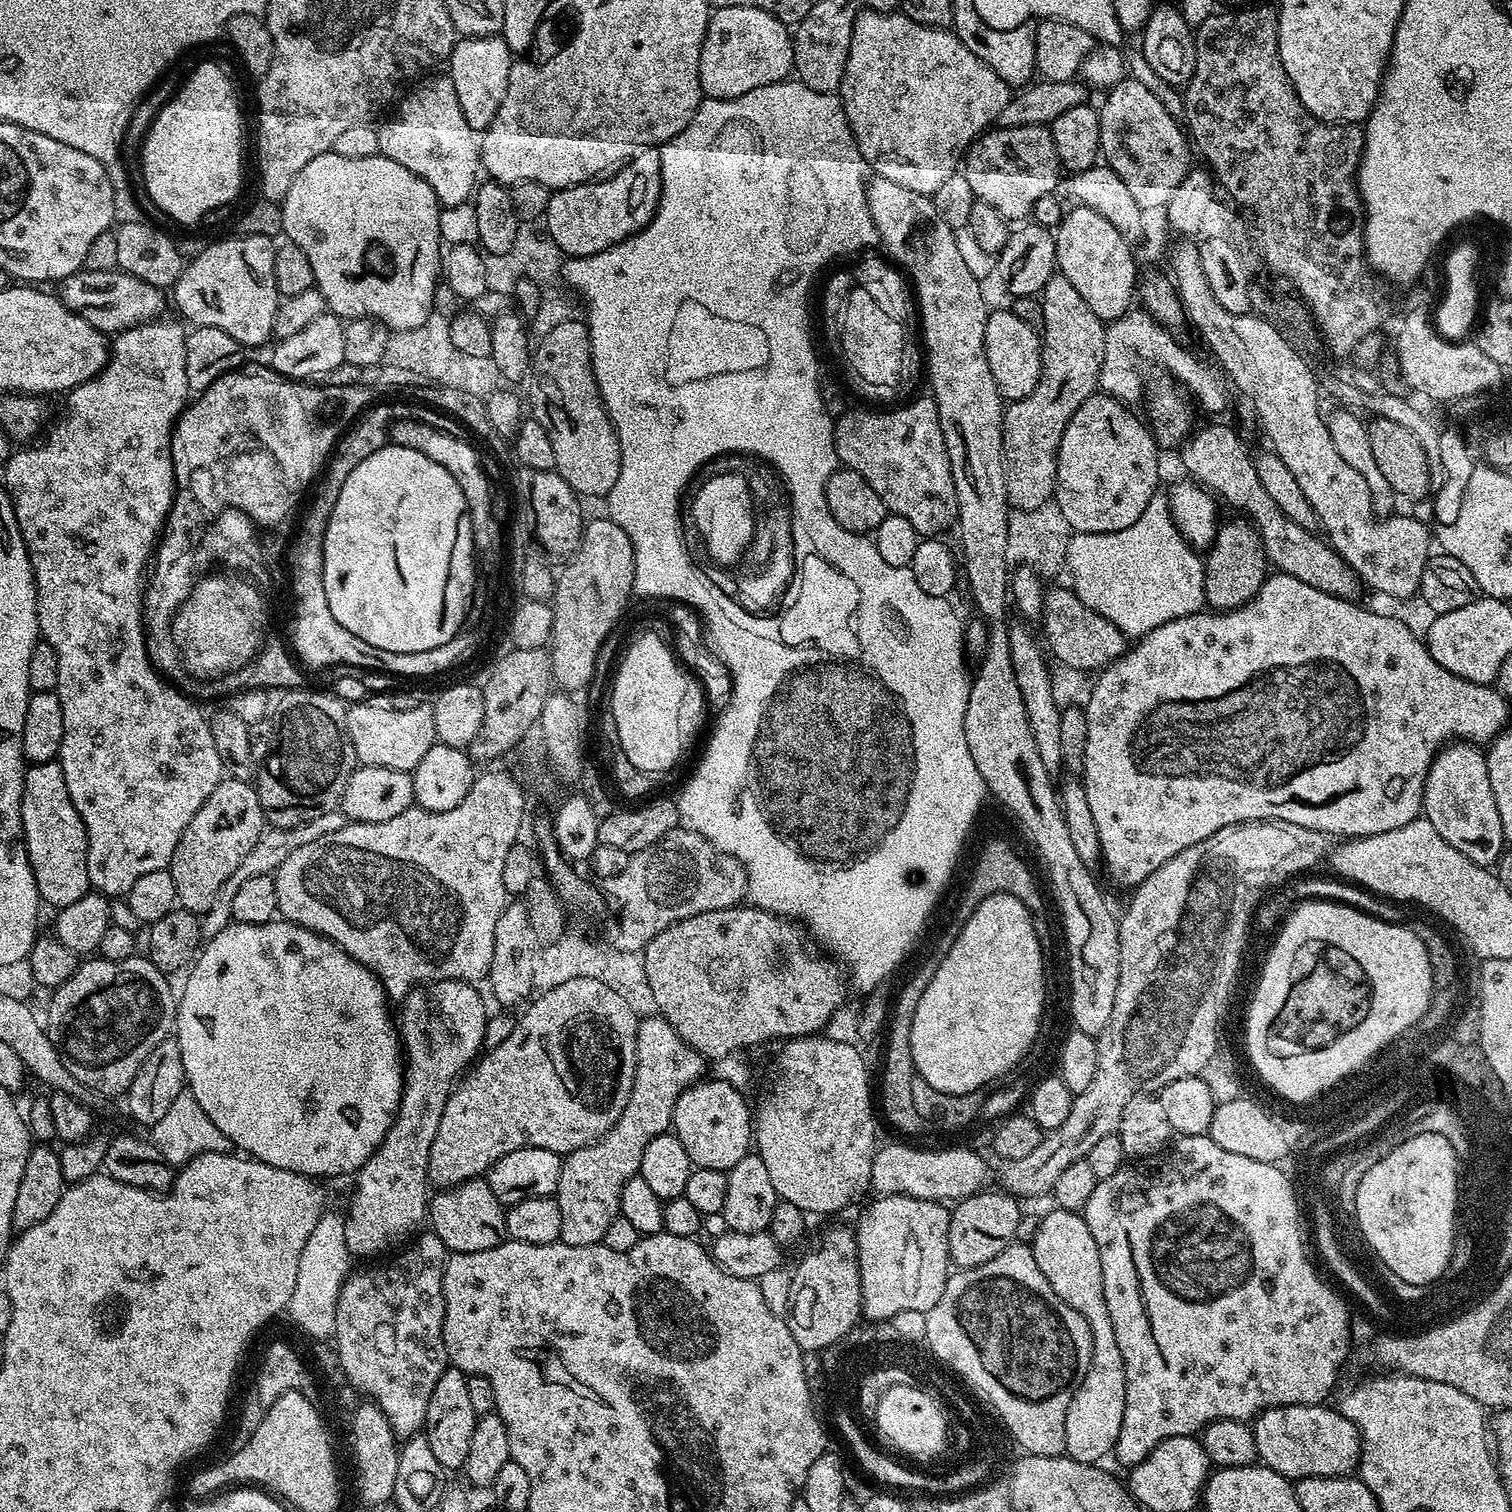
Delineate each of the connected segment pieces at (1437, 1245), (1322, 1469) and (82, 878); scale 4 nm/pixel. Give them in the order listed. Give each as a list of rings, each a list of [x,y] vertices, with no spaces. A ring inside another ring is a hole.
[[[1422,1133],[1406,1142],[1402,1142],[1396,1149],[1390,1150],[1390,1154],[1383,1158],[1382,1162],[1374,1163],[1372,1171],[1367,1171],[1363,1175],[1362,1182],[1358,1185],[1358,1222],[1364,1224],[1366,1239],[1372,1240],[1372,1245],[1380,1252],[1382,1262],[1390,1265],[1390,1270],[1394,1270],[1400,1276],[1412,1280],[1431,1280],[1443,1267],[1444,1256],[1448,1255],[1449,1243],[1452,1241],[1452,1227],[1448,1224],[1452,1220],[1452,1204],[1455,1203],[1458,1195],[1458,1169],[1456,1157],[1450,1148],[1446,1138],[1438,1133]]]
[[[1280,1404],[1276,1408],[1265,1408],[1263,1412],[1255,1417],[1252,1433],[1256,1443],[1257,1457],[1262,1461],[1265,1468],[1273,1468],[1275,1472],[1281,1472],[1289,1478],[1301,1476],[1347,1476],[1357,1471],[1360,1462],[1360,1432],[1354,1425],[1344,1417],[1335,1407],[1321,1406],[1319,1404]]]
[[[56,760],[33,764],[24,773],[22,786],[22,826],[24,841],[30,858],[30,866],[34,870],[34,882],[38,886],[38,894],[45,905],[53,904],[59,910],[70,906],[70,902],[78,902],[78,898],[88,895],[88,839],[82,818],[78,810],[74,810],[74,802],[70,802],[70,790],[66,790],[66,778],[62,774],[62,766]]]

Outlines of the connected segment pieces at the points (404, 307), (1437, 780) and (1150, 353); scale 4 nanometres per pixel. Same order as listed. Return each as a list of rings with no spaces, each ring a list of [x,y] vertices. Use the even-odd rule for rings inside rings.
[[[334,151],[323,152],[286,190],[283,235],[306,254],[310,270],[314,270],[314,287],[322,294],[327,311],[348,322],[372,317],[389,330],[406,331],[422,326],[433,311],[435,288],[442,276],[441,207],[425,180],[390,158],[342,158]]]
[[[1452,742],[1437,752],[1424,783],[1422,816],[1470,862],[1491,869],[1506,851],[1502,818],[1498,818],[1498,802],[1490,790],[1487,755],[1477,745]]]
[[[1130,310],[1122,318],[1111,321],[1105,327],[1106,350],[1101,374],[1104,383],[1098,386],[1101,393],[1110,395],[1125,405],[1135,405],[1135,400],[1144,392],[1144,376],[1140,373],[1143,360],[1153,360],[1168,371],[1173,372],[1190,391],[1196,395],[1195,403],[1208,412],[1220,412],[1228,404],[1228,392],[1224,389],[1226,380],[1211,363],[1199,360],[1188,348],[1183,348],[1175,340],[1173,333],[1159,324],[1150,313],[1143,310]],[[1137,311],[1137,312],[1136,312]],[[1212,368],[1213,369],[1212,369]],[[1216,372],[1217,373],[1216,373]]]

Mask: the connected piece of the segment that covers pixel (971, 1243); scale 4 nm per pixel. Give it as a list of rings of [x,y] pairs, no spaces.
[[[981,1190],[975,1196],[967,1196],[965,1200],[957,1200],[951,1209],[950,1230],[948,1231],[948,1259],[957,1269],[982,1266],[982,1262],[990,1262],[990,1258],[1002,1254],[1002,1250],[1006,1250],[1006,1246],[1016,1240],[1018,1222],[1022,1215],[1022,1209],[1016,1205],[1019,1204],[1017,1197],[1004,1190],[999,1190],[1000,1192],[988,1191]]]

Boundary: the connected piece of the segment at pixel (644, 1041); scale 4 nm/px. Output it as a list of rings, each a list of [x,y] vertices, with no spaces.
[[[651,1015],[643,1017],[638,1026],[638,1062],[626,1110],[602,1139],[563,1157],[555,1195],[558,1210],[562,1210],[561,1244],[590,1246],[603,1241],[610,1222],[620,1215],[622,1188],[638,1175],[646,1146],[671,1129],[676,1099],[705,1075],[706,1061],[700,1052],[688,1045],[663,1016]]]

